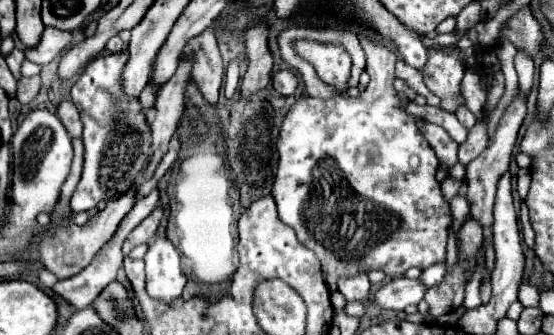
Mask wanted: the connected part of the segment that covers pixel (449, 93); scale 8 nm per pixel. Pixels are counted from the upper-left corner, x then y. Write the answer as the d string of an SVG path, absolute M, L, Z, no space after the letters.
M429 52L429 62L423 70L425 86L441 98L441 110L455 114L459 106L465 106L465 98L461 92L465 68L459 62L457 52Z

